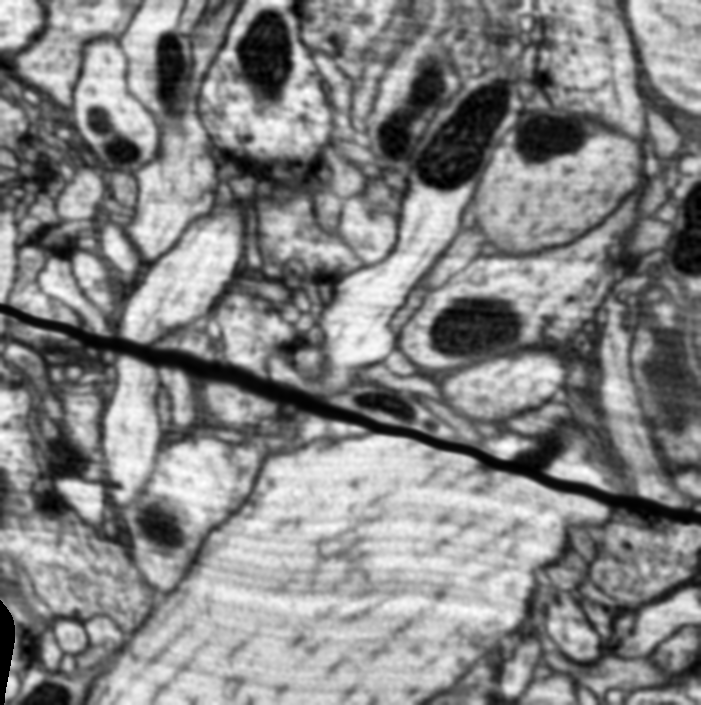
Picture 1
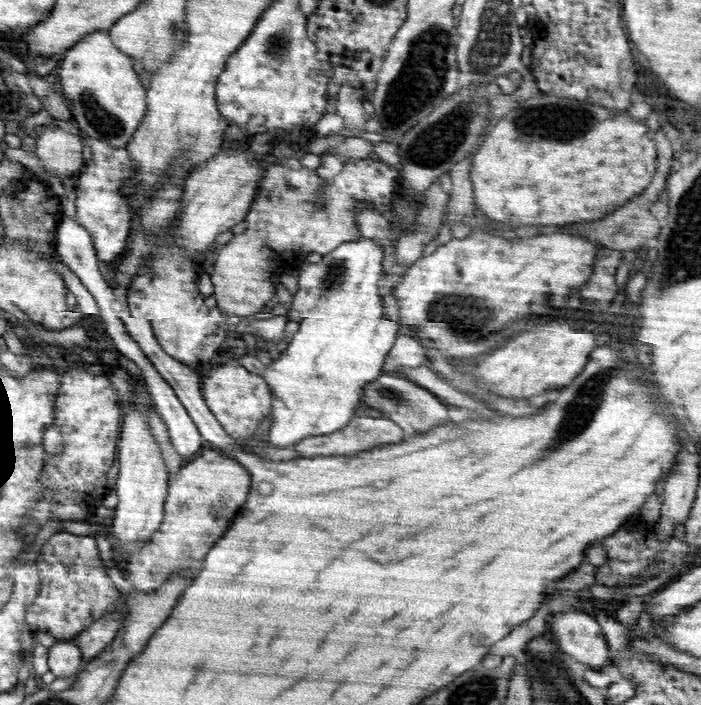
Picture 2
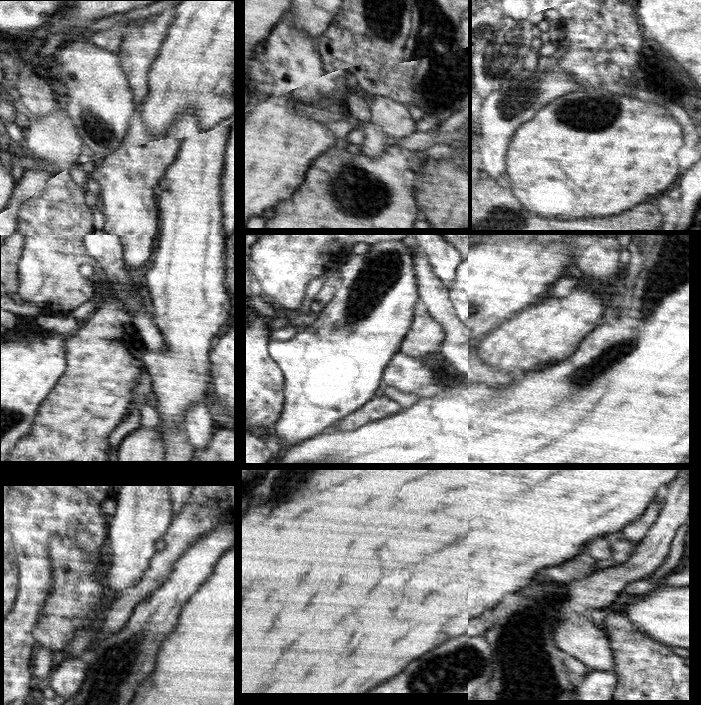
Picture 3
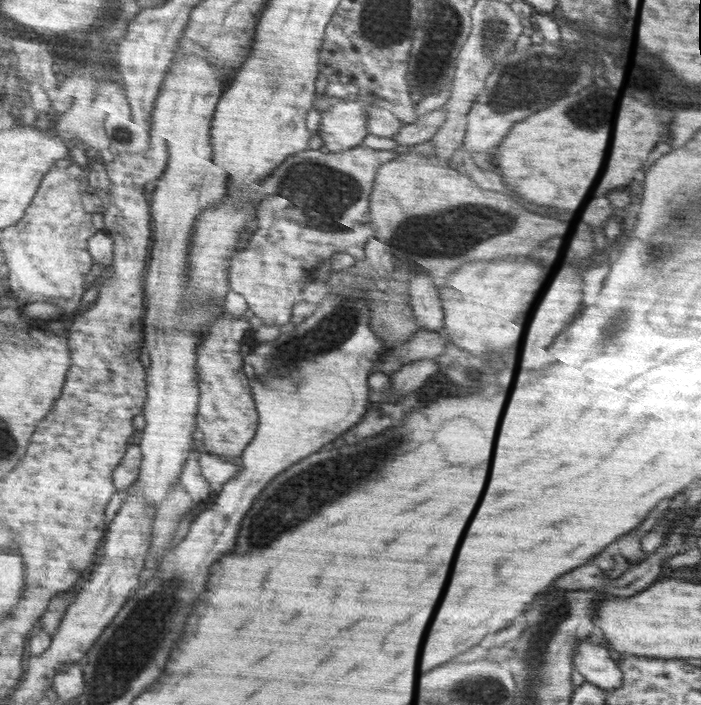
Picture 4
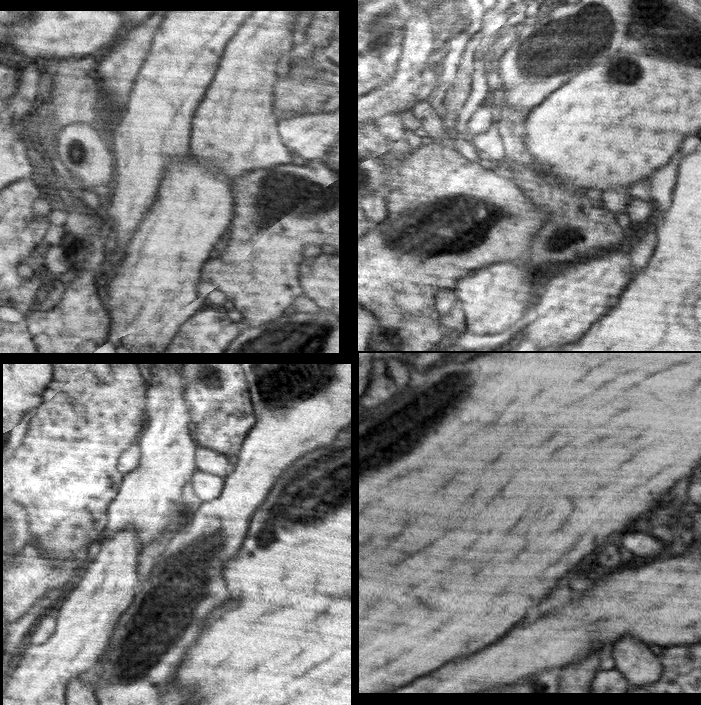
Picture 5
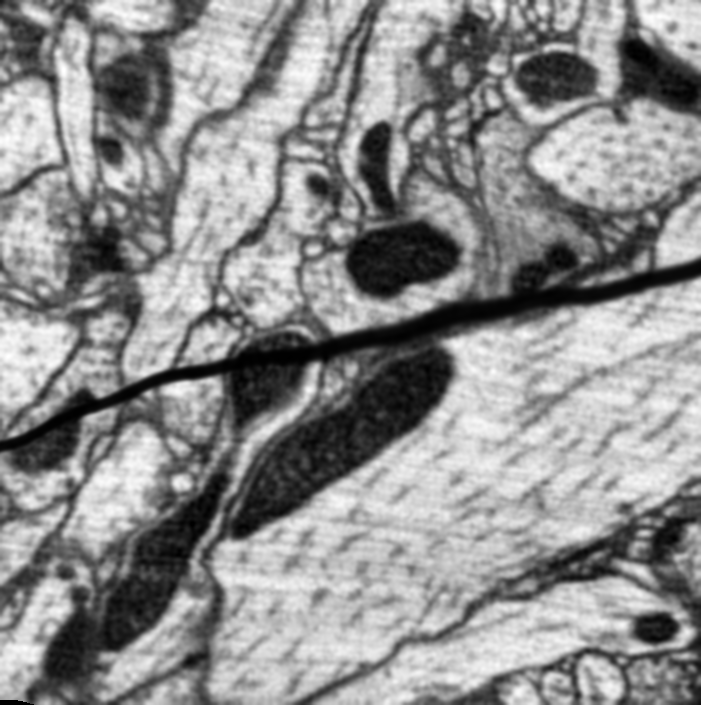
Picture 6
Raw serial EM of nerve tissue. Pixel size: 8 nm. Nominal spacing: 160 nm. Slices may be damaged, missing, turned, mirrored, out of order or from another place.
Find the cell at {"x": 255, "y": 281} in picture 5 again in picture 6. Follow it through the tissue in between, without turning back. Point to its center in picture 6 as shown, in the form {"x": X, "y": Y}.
{"x": 264, "y": 276}

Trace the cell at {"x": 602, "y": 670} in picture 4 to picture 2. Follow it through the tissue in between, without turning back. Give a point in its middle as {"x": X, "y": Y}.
{"x": 580, "y": 637}

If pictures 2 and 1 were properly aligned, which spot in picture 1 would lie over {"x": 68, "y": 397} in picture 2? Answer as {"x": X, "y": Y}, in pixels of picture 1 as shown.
{"x": 57, "y": 383}

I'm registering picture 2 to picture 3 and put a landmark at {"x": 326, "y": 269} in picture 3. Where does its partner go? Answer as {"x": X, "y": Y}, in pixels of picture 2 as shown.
{"x": 282, "y": 276}

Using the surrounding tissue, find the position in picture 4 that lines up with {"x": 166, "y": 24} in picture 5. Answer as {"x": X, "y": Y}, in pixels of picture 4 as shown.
{"x": 195, "y": 3}

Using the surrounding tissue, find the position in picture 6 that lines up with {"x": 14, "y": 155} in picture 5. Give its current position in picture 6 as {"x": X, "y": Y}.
{"x": 46, "y": 139}

